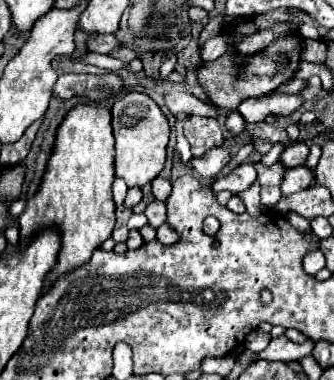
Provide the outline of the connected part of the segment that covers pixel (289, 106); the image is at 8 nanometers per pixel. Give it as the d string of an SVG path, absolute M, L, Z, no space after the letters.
M268 93L262 97L252 97L240 103L238 111L248 123L260 123L266 117L286 117L300 109L304 105L304 99L296 93Z

